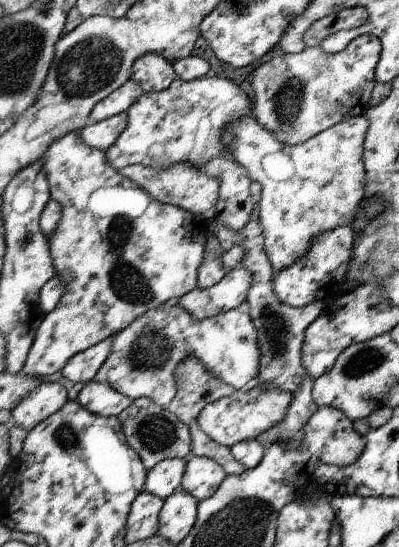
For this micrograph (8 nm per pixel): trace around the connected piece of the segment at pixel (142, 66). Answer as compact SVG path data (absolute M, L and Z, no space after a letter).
M150 53L135 67L134 81L140 83L146 92L166 91L179 77L175 64L167 57Z

